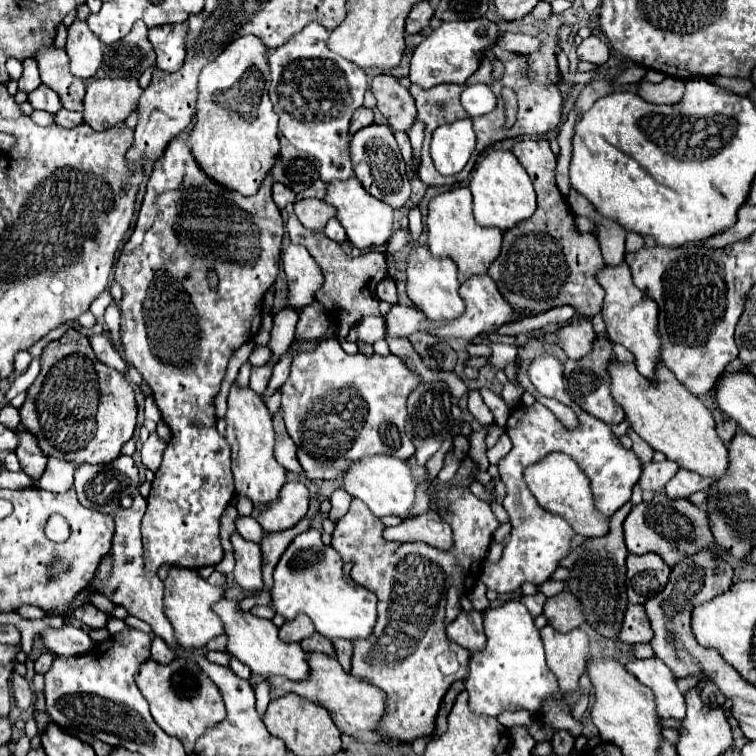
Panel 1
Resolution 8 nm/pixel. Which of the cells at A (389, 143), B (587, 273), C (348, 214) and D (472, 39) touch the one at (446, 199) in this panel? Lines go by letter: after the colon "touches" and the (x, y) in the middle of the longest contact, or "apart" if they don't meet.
A: apart
B: touches (498, 254)
C: apart
D: apart

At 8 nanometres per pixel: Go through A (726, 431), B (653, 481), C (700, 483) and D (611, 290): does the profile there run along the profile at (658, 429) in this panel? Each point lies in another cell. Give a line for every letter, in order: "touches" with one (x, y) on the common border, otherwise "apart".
A: touches (719, 435)
B: touches (673, 461)
C: touches (698, 473)
D: touches (645, 376)

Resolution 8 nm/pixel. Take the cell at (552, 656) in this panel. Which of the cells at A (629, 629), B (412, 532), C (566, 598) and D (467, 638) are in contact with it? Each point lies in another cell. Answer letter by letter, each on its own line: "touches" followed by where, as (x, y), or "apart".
A: apart
B: apart
C: touches (562, 632)
D: apart

